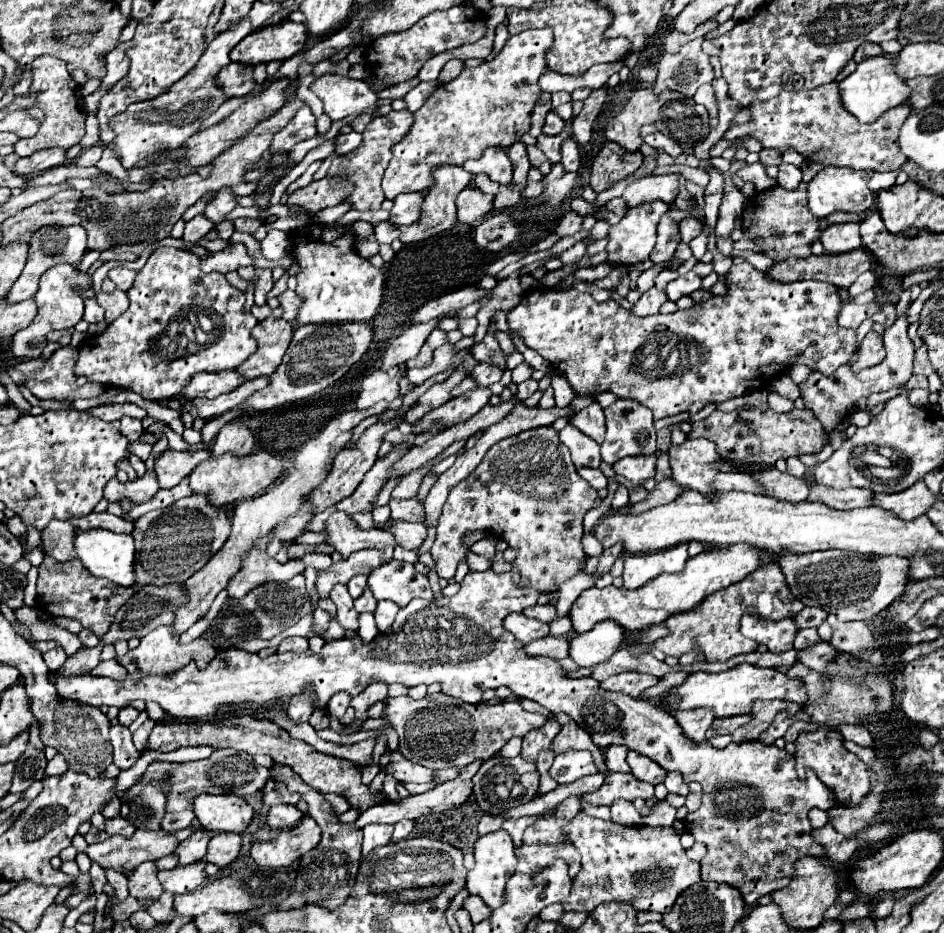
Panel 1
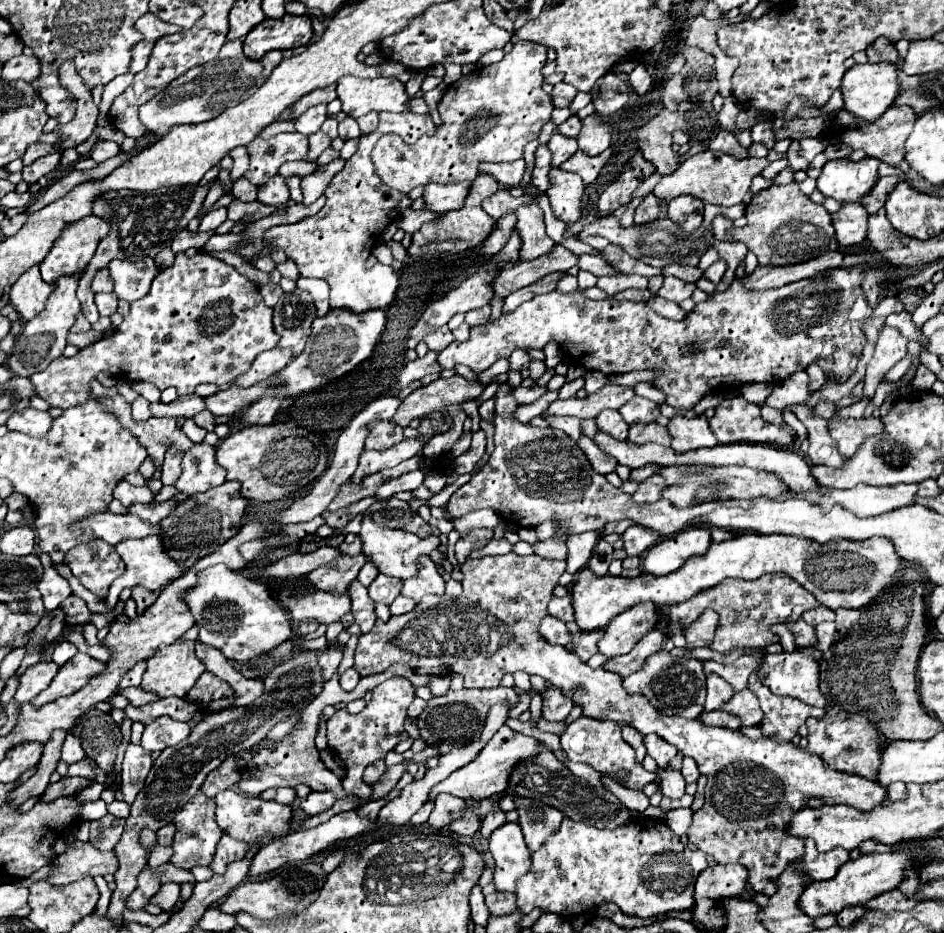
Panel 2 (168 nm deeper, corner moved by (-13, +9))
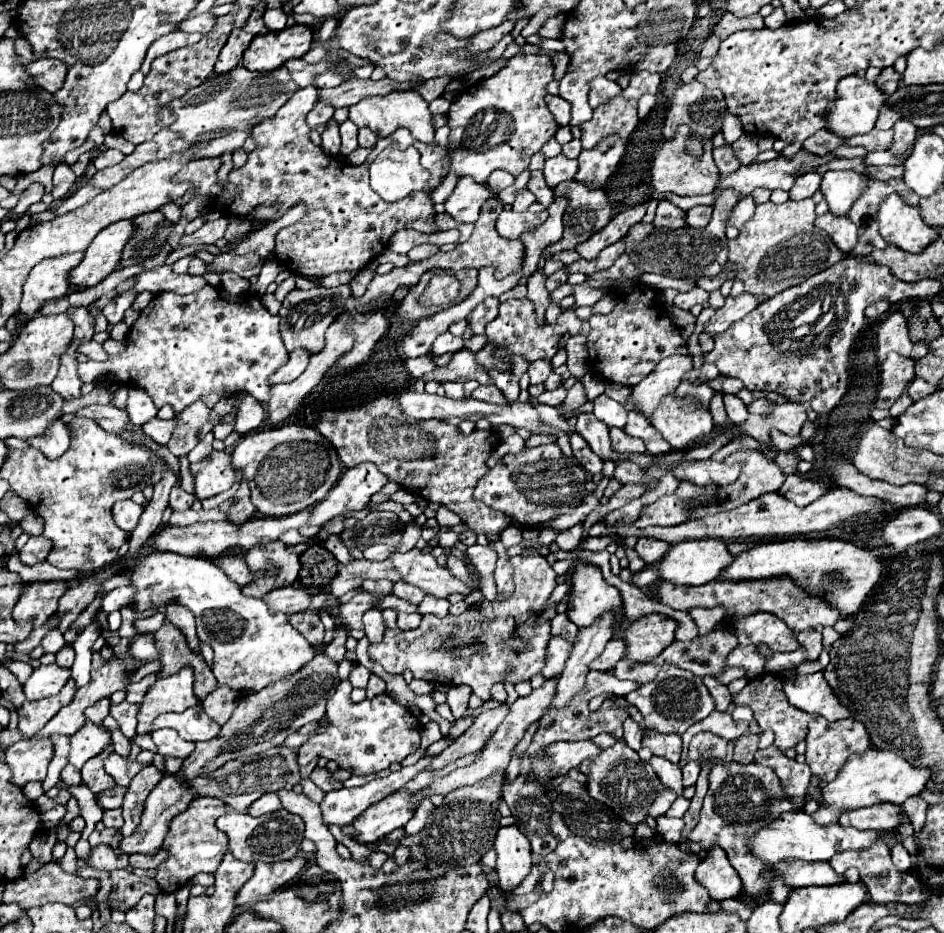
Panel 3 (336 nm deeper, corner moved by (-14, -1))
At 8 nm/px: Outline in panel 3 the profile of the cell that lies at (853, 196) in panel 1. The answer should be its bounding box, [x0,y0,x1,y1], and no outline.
[820,171,868,215]

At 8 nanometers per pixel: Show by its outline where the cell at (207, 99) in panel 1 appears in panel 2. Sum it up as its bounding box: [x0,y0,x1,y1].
[139,39,265,137]

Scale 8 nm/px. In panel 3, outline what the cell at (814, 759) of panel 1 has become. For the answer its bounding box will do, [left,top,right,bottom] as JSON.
[806,717,870,783]

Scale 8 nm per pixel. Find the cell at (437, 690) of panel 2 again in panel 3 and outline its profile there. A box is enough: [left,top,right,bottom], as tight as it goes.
[446,685,472,719]

